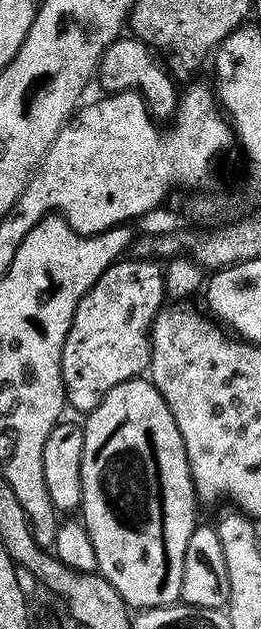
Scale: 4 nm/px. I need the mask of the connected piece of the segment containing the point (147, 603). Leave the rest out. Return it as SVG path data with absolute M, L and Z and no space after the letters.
M138 376L127 380L123 384L115 384L107 396L94 410L88 411L86 422L83 422L85 435L83 436L83 460L81 461L81 504L80 517L83 519L85 530L90 536L91 544L95 548L95 559L98 561L97 569L101 575L123 596L126 606L134 611L159 609L162 606L172 606L181 597L183 588L183 556L187 553L187 540L191 540L191 532L199 525L197 506L199 499L197 490L193 486L193 473L187 460L187 452L183 448L183 436L179 436L179 428L171 416L171 408L163 400L163 396L153 386L152 381Z

